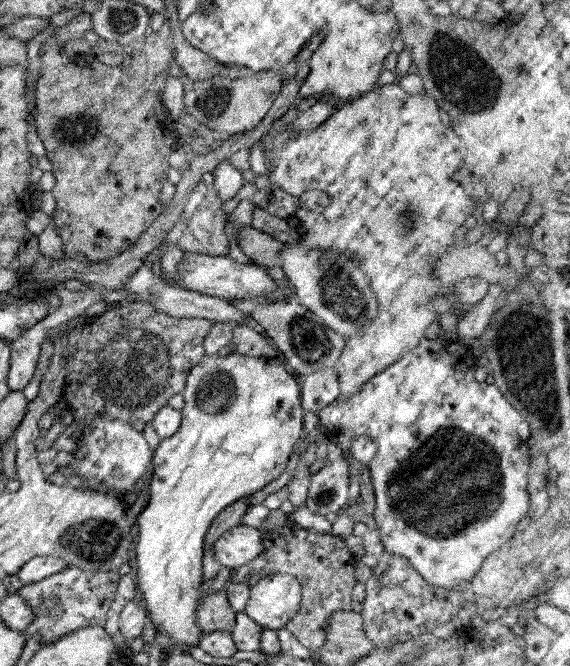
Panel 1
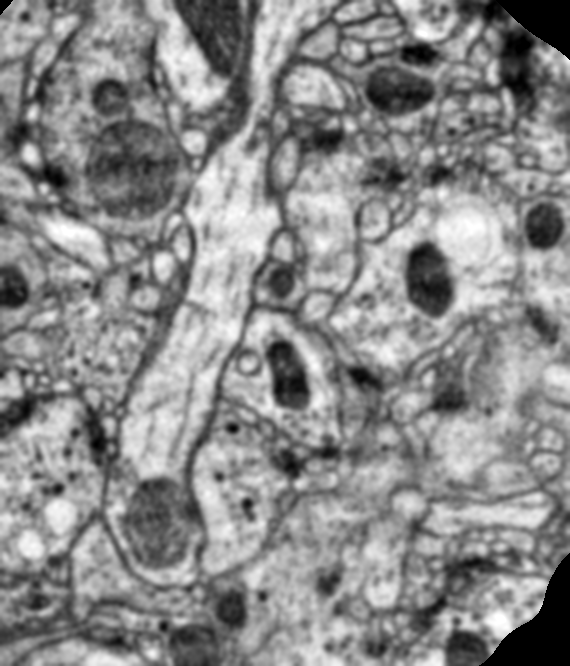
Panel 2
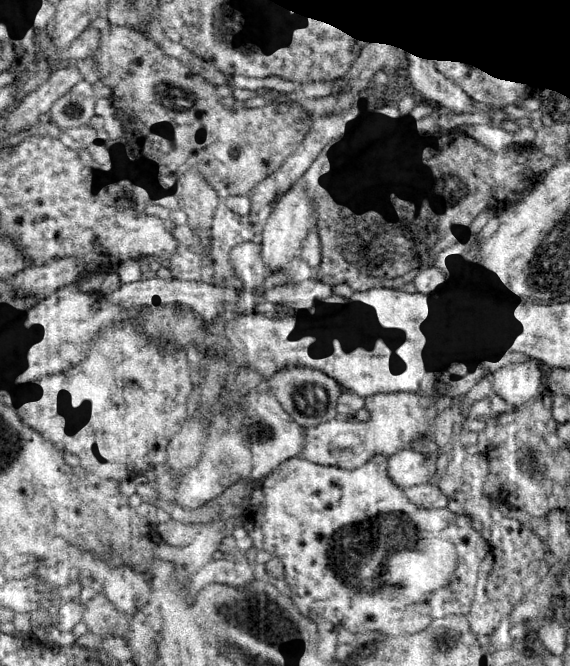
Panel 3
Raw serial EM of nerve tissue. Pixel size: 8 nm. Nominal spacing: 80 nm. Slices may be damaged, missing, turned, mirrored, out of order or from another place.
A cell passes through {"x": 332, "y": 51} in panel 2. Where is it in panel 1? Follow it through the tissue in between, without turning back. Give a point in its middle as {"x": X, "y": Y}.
{"x": 213, "y": 613}

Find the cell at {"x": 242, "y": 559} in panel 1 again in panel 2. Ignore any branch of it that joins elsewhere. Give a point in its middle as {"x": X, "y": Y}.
{"x": 301, "y": 83}

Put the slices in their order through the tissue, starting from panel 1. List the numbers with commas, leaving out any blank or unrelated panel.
1, 3, 2

